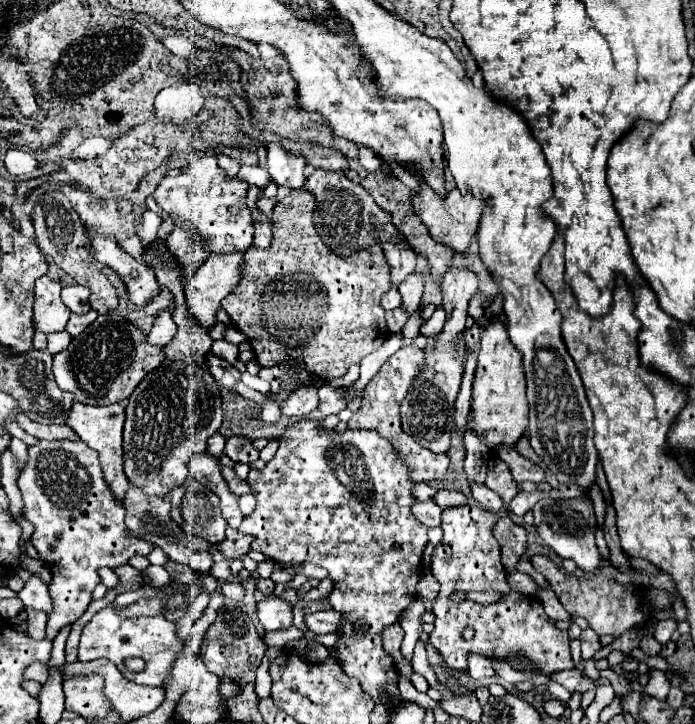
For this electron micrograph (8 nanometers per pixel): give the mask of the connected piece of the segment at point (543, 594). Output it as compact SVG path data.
M540 588L540 592L538 592L538 600L542 602L542 606L544 606L544 610L546 610L546 614L550 616L550 620L554 620L554 622L558 622L558 620L566 620L566 622L574 622L574 618L564 610L564 606L560 604L560 600L556 598L556 594L552 592L552 590L544 590L544 588Z

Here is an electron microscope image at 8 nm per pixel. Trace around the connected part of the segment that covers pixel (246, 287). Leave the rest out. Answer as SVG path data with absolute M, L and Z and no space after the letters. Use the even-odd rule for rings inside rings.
M304 188L300 192L288 192L286 196L278 198L270 214L274 240L268 248L268 256L242 258L240 282L236 286L236 292L224 298L222 310L232 318L234 326L242 334L246 334L260 366L270 368L284 362L304 362L304 368L308 372L316 374L322 380L334 380L344 376L352 364L360 364L366 354L380 348L388 338L384 308L380 306L382 294L390 290L388 262L382 246L366 248L364 252L356 252L348 258L336 256L326 248L320 236L316 236L312 214L314 196ZM296 272L308 274L310 280L294 280L294 276L298 276Z

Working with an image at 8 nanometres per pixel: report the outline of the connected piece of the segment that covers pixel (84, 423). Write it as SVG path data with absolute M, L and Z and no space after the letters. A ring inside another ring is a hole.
M74 402L72 412L66 422L78 436L84 440L90 448L94 448L100 454L100 466L104 472L106 484L112 488L112 494L116 502L124 502L126 490L128 490L128 480L122 470L122 426L124 426L124 408L120 404L112 406L86 406L80 402Z

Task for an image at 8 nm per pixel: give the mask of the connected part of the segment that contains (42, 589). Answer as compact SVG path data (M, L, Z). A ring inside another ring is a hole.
M30 576L30 580L24 584L24 588L18 592L18 598L28 608L40 608L44 612L52 610L52 600L48 596L48 584L40 576Z

